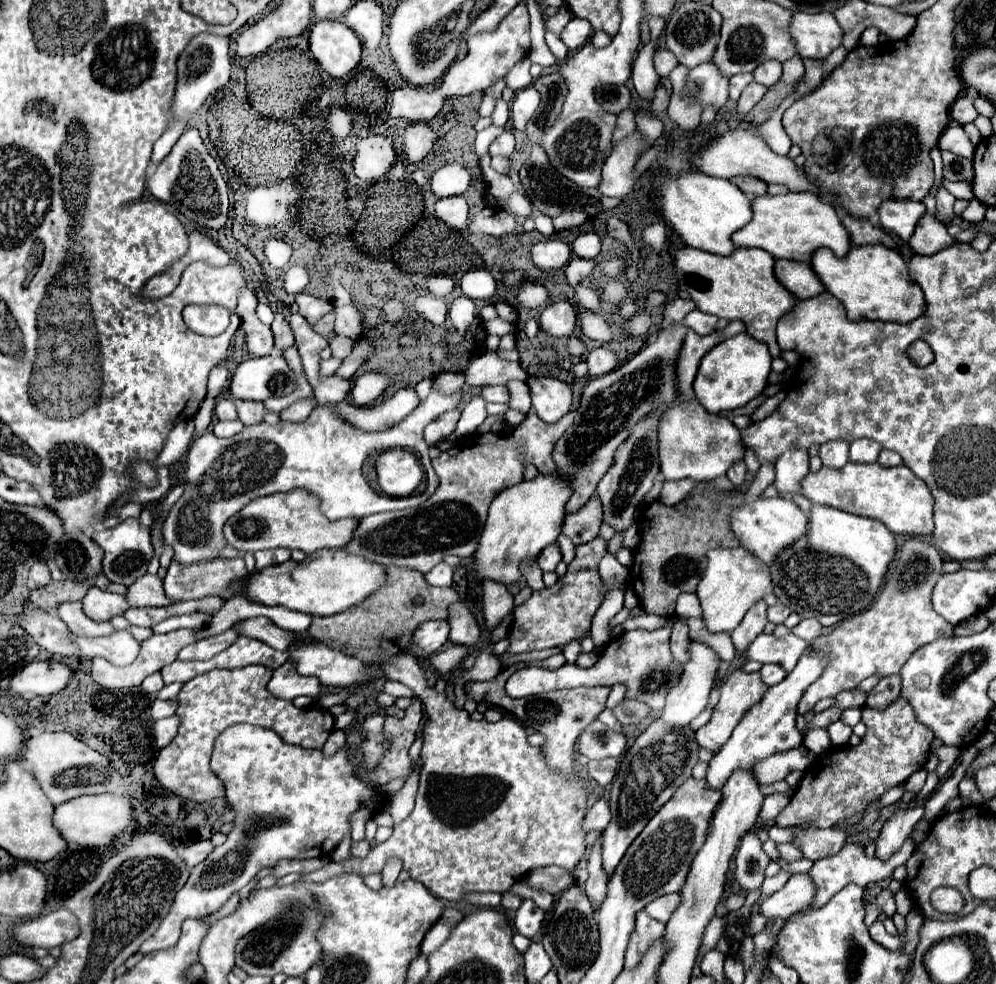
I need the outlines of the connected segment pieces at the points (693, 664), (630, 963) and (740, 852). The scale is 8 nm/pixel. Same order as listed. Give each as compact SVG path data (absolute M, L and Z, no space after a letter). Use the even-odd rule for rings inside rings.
M692 642L692 660L684 666L684 676L680 678L680 684L672 688L672 692L668 694L666 706L660 716L668 728L686 728L704 710L708 702L708 694L712 690L712 682L714 682L718 664L720 664L720 658L706 644Z
M646 910L636 914L636 928L630 936L630 944L626 950L626 968L634 968L640 962L640 956L648 950L648 946L662 936L662 928L666 928L666 924L650 918Z
M756 830L744 834L738 850L734 852L734 862L736 862L736 880L744 890L752 892L762 886L764 868L768 866L770 858L764 854Z

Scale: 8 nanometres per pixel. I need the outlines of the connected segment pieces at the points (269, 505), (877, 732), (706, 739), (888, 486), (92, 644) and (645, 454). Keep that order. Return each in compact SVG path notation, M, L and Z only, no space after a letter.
M304 490L278 492L270 496L260 496L252 500L246 508L242 508L236 516L232 516L224 524L226 542L242 552L258 552L270 548L298 548L306 554L314 554L322 548L340 548L352 536L352 528L356 528L356 518L344 518L330 522L318 510L318 500Z
M900 696L886 710L864 706L862 722L868 732L858 746L852 746L850 750L830 750L808 766L788 808L776 818L778 826L812 822L816 828L830 828L840 820L862 812L866 804L880 798L892 786L904 784L910 774L924 768L934 732L918 722L908 700Z
M734 670L734 672L728 676L728 680L722 684L722 688L720 688L720 700L718 700L718 704L714 706L714 712L712 712L710 722L696 732L696 742L698 742L702 748L708 748L708 750L712 750L712 752L718 752L718 750L722 748L722 744L730 738L732 730L736 728L736 724L740 722L740 718L744 716L744 712L746 712L752 704L756 704L756 702L764 696L766 690L768 690L768 686L760 680L760 674L758 674L758 672L756 672L756 674L746 674L746 672L742 672L742 670Z
M848 462L842 470L822 466L818 472L808 472L804 476L802 496L806 496L814 504L832 506L856 516L876 518L894 534L926 536L932 534L934 528L932 522L934 500L930 488L906 466L884 468L878 462L874 464Z
M118 630L112 636L104 636L104 638L72 636L72 642L80 648L84 658L100 656L116 666L130 664L132 660L136 660L140 652L140 642L130 632L124 632L124 630Z
M664 410L656 412L656 416L642 420L632 428L632 436L620 446L620 452L616 452L616 460L612 468L604 474L604 478L598 482L594 496L602 502L604 508L604 518L602 524L608 524L614 528L614 532L628 530L636 524L638 516L638 506L642 498L648 494L648 490L654 484L654 478L660 474L660 464L656 460L656 424L660 420Z

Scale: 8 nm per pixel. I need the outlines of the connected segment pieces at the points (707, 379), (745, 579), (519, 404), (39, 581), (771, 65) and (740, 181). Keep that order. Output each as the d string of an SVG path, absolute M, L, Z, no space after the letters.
M736 334L724 342L720 342L716 348L712 348L696 374L694 380L694 392L696 400L706 408L710 414L720 414L720 412L732 412L736 408L746 406L752 398L760 396L762 390L768 384L770 376L770 364L772 356L768 354L768 346L764 342L752 340L748 334Z
M734 548L708 552L708 568L696 588L704 626L708 628L708 632L732 632L742 622L754 600L760 600L770 588L768 566L762 560L756 560L748 550Z
M510 380L506 386L508 386L508 390L510 390L510 402L508 403L509 408L526 414L526 412L530 410L528 386L526 386L524 382L518 382L518 380Z
M36 564L32 566L30 570L30 578L28 578L28 588L30 590L36 590L36 588L42 588L50 584L50 572L48 572L48 566L46 564Z
M766 60L752 74L754 74L754 80L758 84L764 84L766 88L770 88L770 86L774 86L780 80L780 76L782 76L782 64L778 60Z
M736 176L736 178L732 178L732 182L734 182L744 194L748 194L750 198L766 194L766 182L762 182L760 178L754 178L754 176Z

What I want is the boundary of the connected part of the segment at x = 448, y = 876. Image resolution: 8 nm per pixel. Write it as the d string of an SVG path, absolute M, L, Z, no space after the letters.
M412 656L384 658L382 668L390 680L398 680L412 688L426 710L424 728L420 732L422 768L416 806L404 822L394 826L394 834L386 842L374 846L364 860L350 858L342 864L330 862L328 868L304 874L298 882L326 882L338 874L378 874L384 864L396 856L402 860L412 880L422 882L442 900L458 902L464 892L506 892L518 878L524 878L526 872L538 866L556 864L564 870L574 870L586 848L582 820L584 808L588 806L588 790L584 788L584 780L568 780L564 774L554 772L546 764L544 752L528 744L528 732L512 714L506 714L498 722L476 722L468 712L458 710L444 692L436 692L426 684L424 672Z

